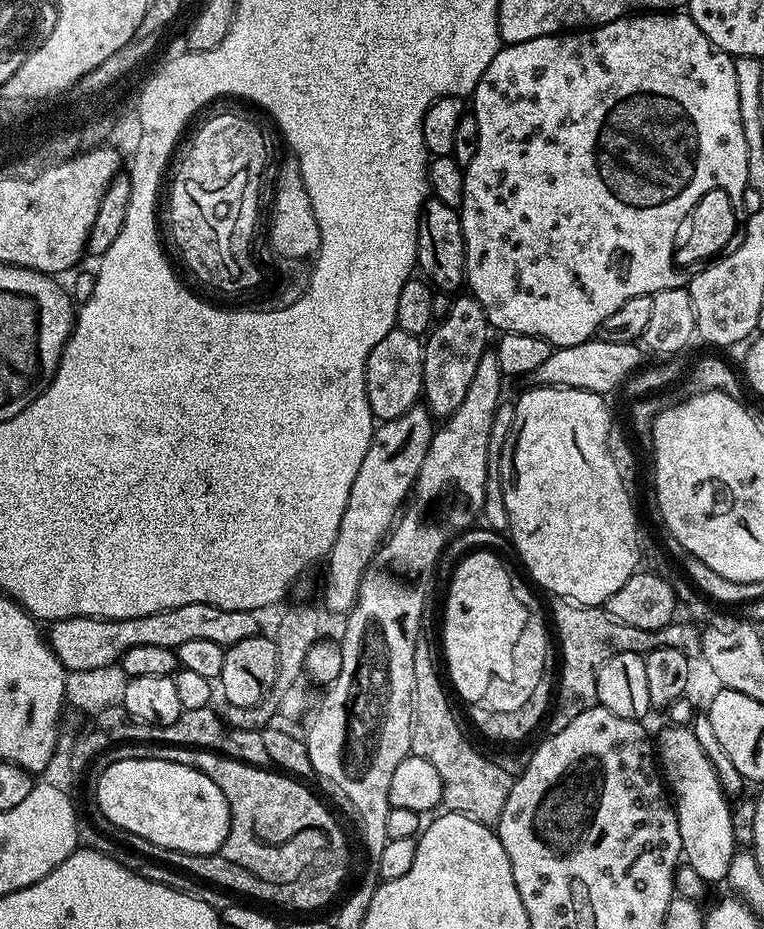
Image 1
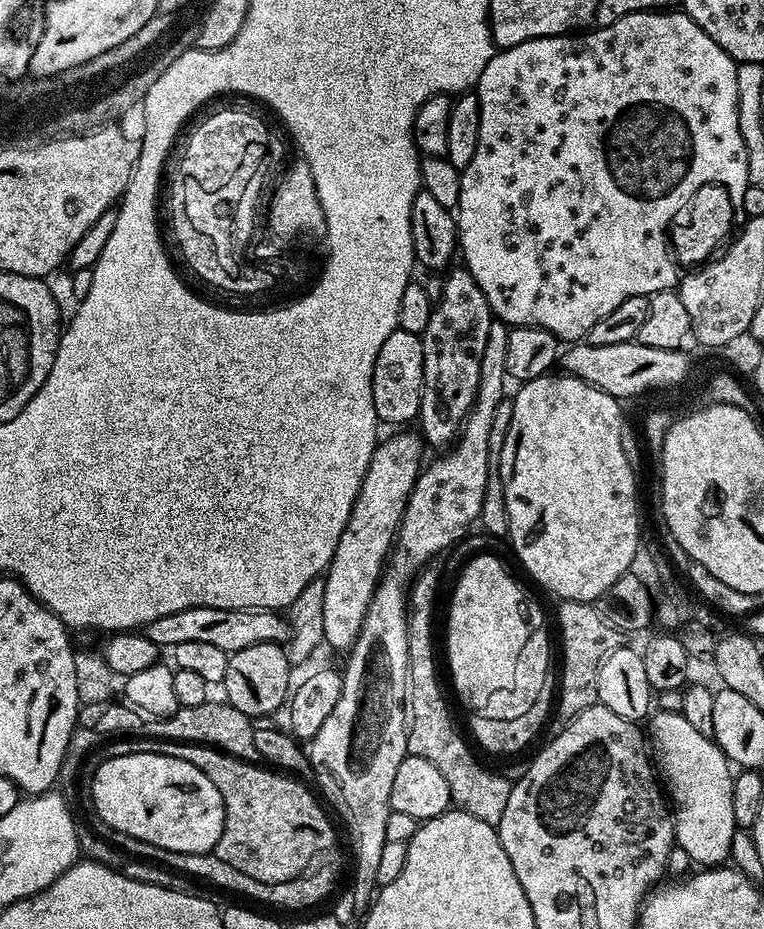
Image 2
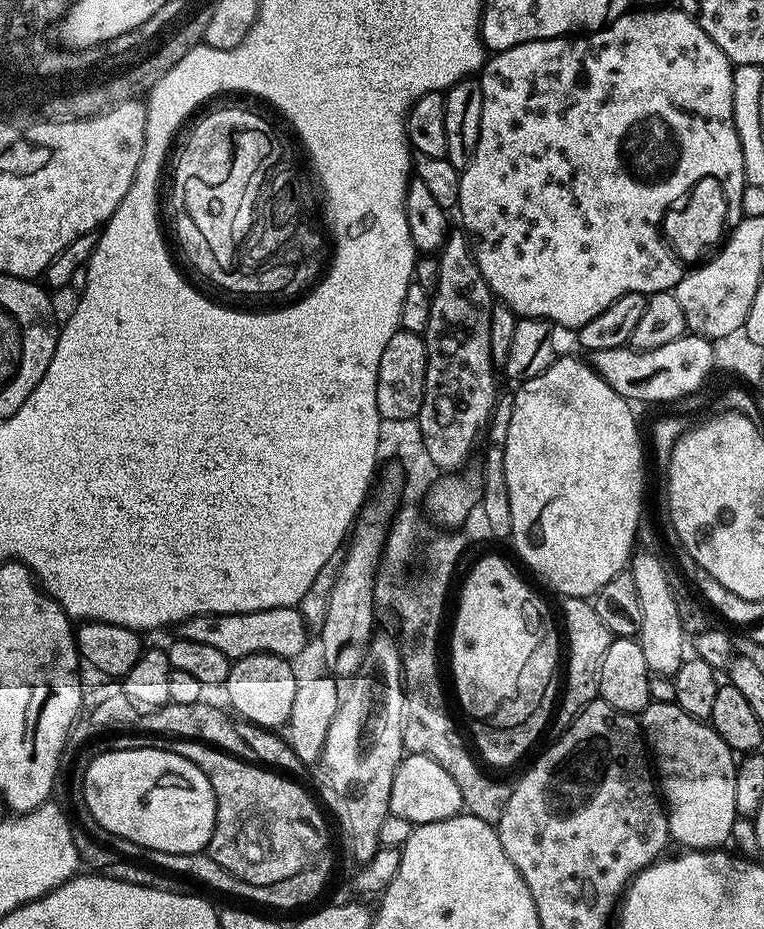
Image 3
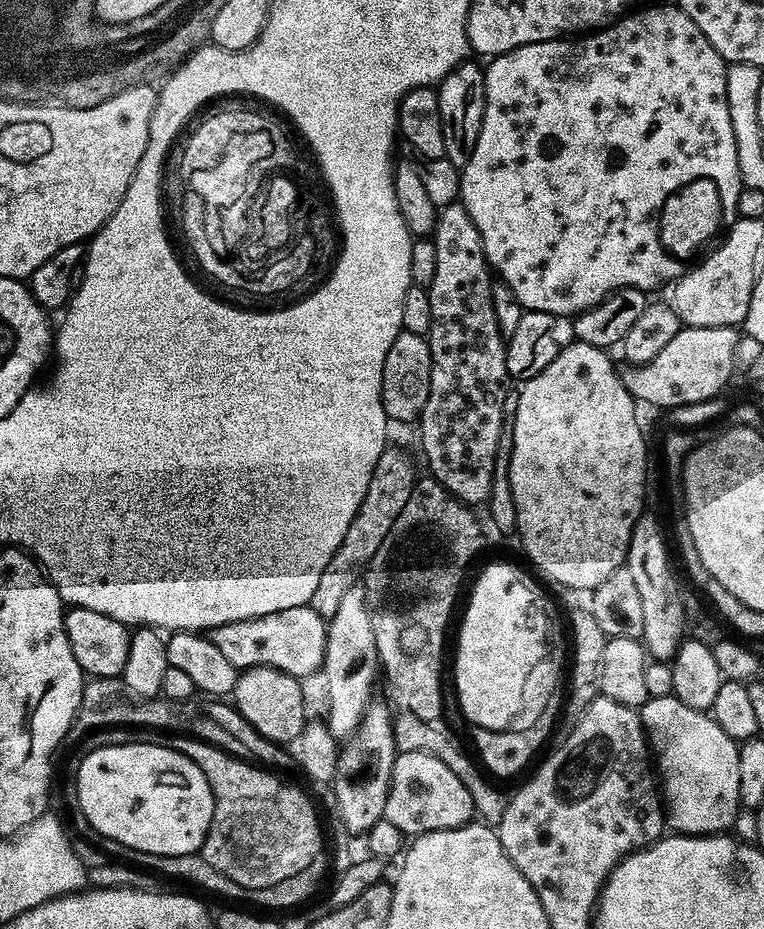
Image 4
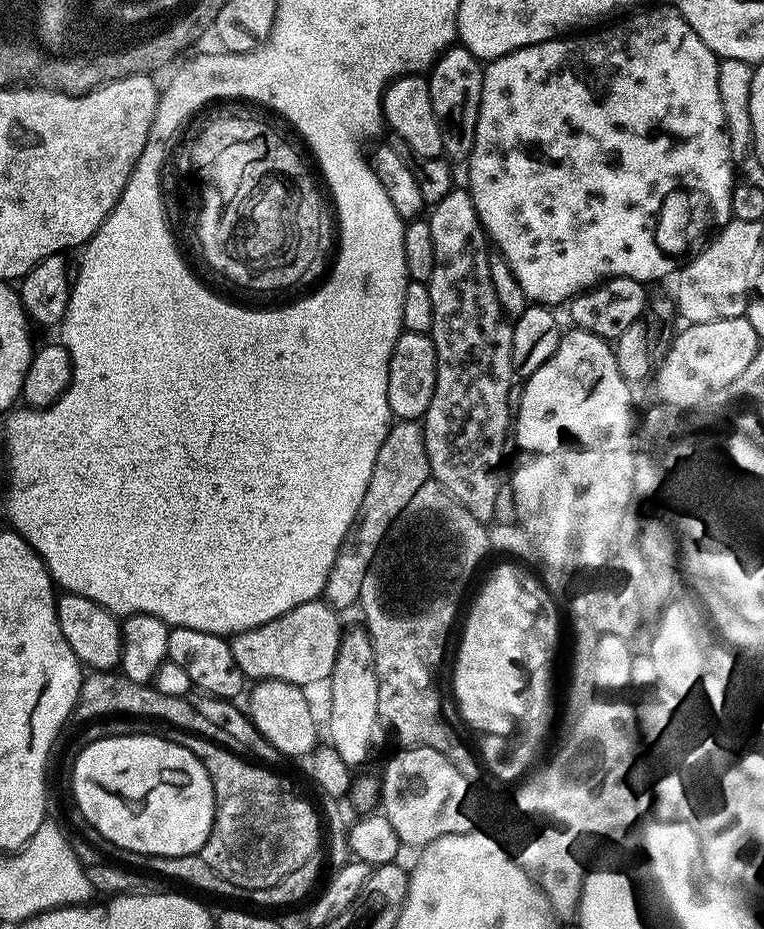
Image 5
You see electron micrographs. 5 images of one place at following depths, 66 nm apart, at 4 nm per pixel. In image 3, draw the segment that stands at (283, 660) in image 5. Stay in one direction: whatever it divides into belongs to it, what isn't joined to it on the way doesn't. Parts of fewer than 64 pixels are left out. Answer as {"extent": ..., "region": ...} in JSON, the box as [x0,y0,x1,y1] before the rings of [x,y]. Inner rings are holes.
{"extent":[178,606,310,662],"region":[[[296,606],[217,616],[191,616],[179,625],[178,631],[183,639],[190,642],[203,642],[206,646],[214,646],[214,650],[226,654],[230,662],[241,660],[250,654],[274,654],[291,661],[292,656],[303,654],[310,635],[308,625],[304,623],[304,615]]]}

